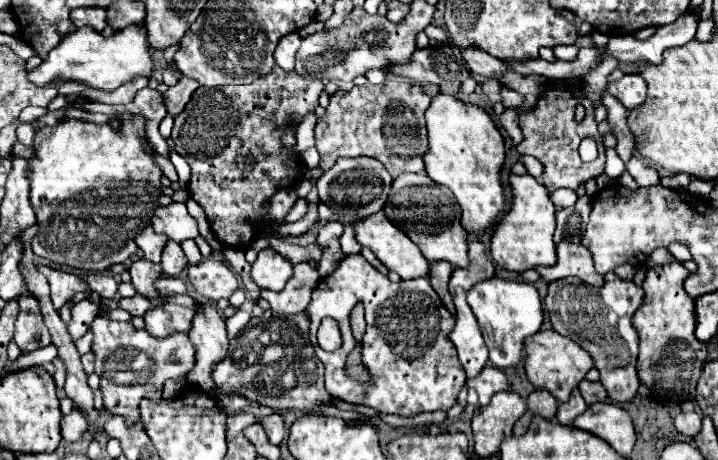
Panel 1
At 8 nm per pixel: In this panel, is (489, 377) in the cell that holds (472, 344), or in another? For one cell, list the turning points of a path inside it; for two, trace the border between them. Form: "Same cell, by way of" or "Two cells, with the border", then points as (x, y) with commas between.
Two cells, with the border (467, 379), (474, 379), (484, 369), (484, 366), (487, 366), (489, 364)

